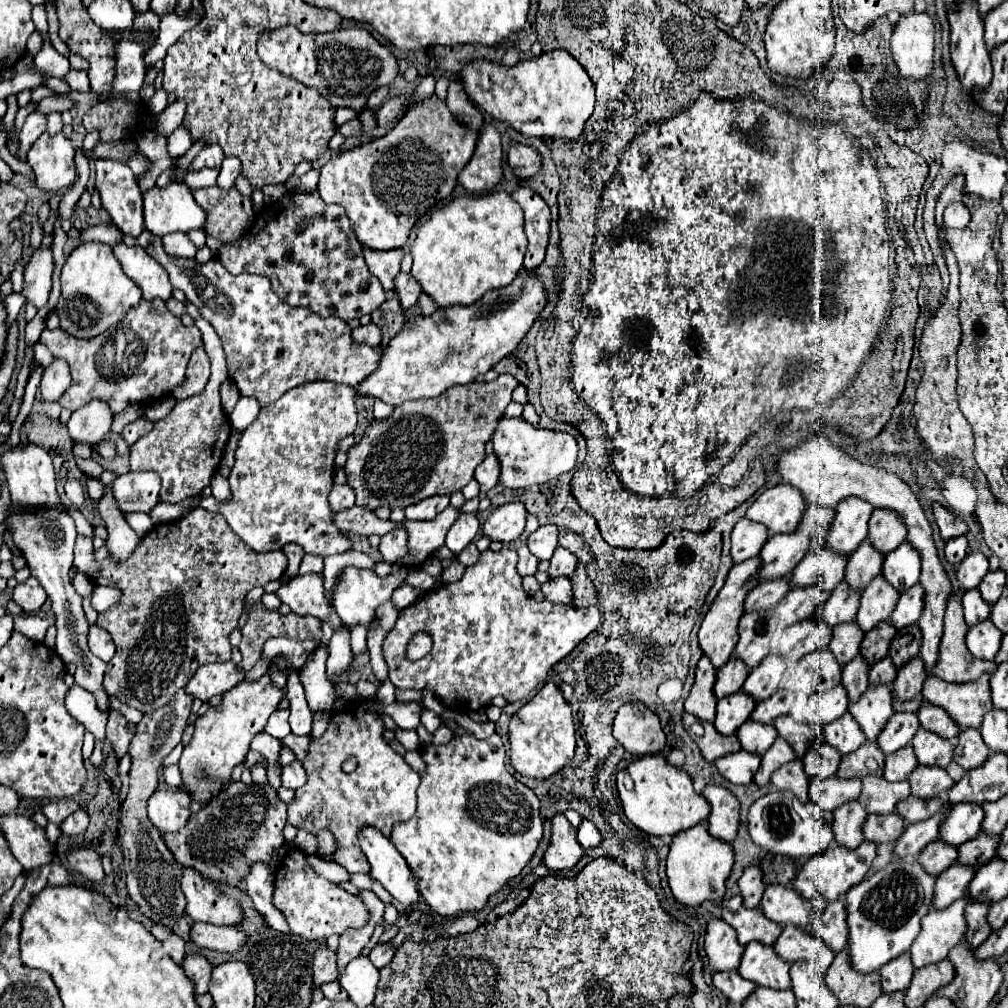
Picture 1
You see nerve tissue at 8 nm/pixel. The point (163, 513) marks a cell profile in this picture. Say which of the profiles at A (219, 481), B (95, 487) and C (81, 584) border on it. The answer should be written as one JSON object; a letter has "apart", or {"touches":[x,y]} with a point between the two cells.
{"A":"apart","B":"apart","C":"apart"}

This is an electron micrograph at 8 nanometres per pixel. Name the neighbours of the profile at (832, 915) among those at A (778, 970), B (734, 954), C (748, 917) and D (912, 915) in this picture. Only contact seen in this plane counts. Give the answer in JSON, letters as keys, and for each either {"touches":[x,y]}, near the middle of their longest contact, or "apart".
{"A":"apart","B":"apart","C":"apart","D":{"touches":[846,923]}}

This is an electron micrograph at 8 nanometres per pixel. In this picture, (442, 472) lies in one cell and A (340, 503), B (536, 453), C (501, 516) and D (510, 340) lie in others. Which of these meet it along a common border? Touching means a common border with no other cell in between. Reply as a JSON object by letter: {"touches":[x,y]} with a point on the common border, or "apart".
{"A":{"touches":[353,490]},"B":{"touches":[496,426]},"C":"apart","D":{"touches":[436,396]}}

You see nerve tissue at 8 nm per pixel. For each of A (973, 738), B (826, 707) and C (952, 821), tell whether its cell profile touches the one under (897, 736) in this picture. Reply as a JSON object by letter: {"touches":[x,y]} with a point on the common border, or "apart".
{"A":"apart","B":"apart","C":"apart"}

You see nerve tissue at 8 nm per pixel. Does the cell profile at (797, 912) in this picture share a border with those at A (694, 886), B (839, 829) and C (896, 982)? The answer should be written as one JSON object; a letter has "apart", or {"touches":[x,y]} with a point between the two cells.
{"A":"apart","B":"apart","C":"apart"}

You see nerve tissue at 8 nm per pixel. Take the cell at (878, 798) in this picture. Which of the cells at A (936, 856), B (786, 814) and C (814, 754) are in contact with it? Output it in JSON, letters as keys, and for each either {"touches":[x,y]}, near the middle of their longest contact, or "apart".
{"A":"apart","B":"apart","C":"apart"}

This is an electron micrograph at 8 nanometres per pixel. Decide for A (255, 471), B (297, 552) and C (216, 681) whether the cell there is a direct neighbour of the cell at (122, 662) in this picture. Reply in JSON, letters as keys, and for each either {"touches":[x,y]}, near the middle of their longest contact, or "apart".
{"A":{"touches":[234,531]},"B":{"touches":[286,559]},"C":{"touches":[203,665]}}

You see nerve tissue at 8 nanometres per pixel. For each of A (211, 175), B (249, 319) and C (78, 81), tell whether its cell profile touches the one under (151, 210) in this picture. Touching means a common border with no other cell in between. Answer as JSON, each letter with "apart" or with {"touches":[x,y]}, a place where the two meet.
{"A":{"touches":[184,184]},"B":{"touches":[152,233]},"C":"apart"}

